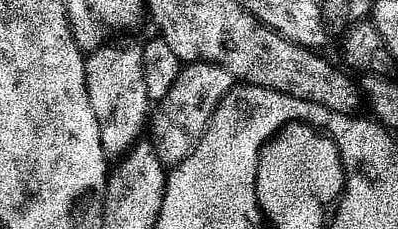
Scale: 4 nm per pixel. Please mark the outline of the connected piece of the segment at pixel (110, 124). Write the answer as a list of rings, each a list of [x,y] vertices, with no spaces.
[[[112,45],[102,46],[89,54],[86,61],[86,70],[89,101],[92,103],[92,107],[97,113],[98,122],[101,125],[101,139],[104,143],[106,154],[110,157],[114,157],[114,155],[118,155],[117,157],[125,156],[143,138],[142,133],[144,129],[147,130],[152,111],[152,102],[149,99],[149,91],[145,79],[143,50],[139,46],[137,48],[112,47]]]

